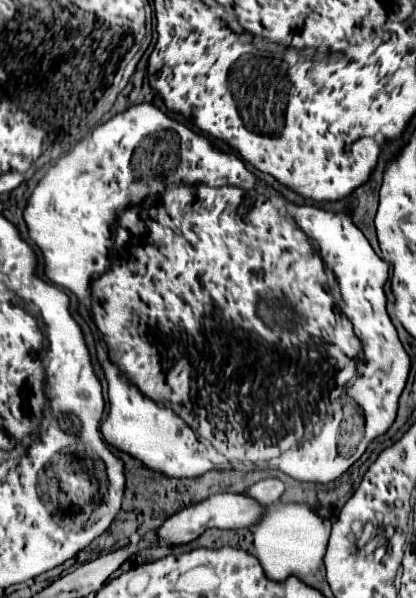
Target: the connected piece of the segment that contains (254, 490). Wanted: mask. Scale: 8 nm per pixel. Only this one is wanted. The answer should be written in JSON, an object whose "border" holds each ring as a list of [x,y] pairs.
{"border":[[[279,478],[259,480],[257,484],[253,484],[253,486],[247,490],[249,496],[257,498],[259,502],[263,502],[263,504],[267,504],[267,506],[275,504],[275,502],[281,498],[283,492],[285,492],[285,484],[283,484]]]}

